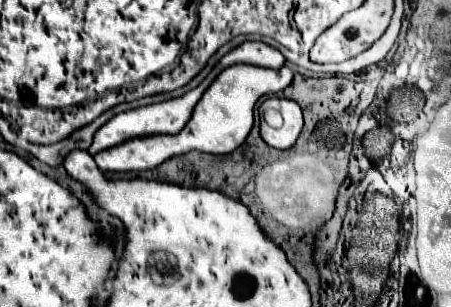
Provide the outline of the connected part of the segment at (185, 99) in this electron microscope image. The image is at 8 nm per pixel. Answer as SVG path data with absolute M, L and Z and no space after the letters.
M209 80L201 82L197 88L189 90L187 94L179 96L179 98L173 98L173 100L167 100L167 102L159 102L159 104L151 104L151 106L143 106L143 108L137 108L137 110L129 110L129 112L123 112L123 114L117 114L113 116L107 124L103 124L97 134L93 136L93 144L89 146L89 154L95 156L95 152L101 152L101 150L107 150L111 146L117 146L129 138L137 138L137 136L151 136L151 134L177 134L181 132L181 128L189 122L191 118L191 112L195 108L195 104L199 102L199 98L203 96L203 92L209 88Z

